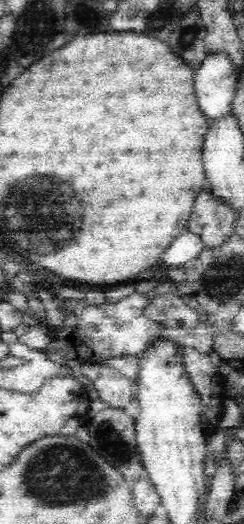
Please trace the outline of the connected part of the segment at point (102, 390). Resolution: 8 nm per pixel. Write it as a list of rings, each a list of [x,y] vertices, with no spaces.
[[[102,364],[99,377],[94,380],[99,400],[107,404],[110,411],[124,411],[133,399],[135,381]]]

